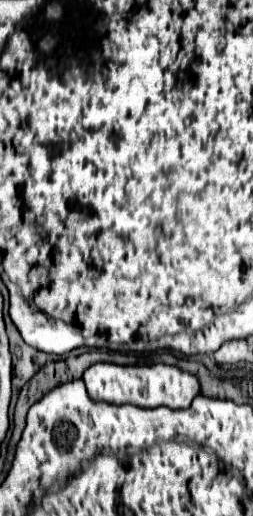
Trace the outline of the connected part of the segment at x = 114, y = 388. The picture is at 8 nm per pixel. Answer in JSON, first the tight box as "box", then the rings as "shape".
{"box":[84,363,200,409],"shape":[[[96,363],[84,371],[86,391],[92,401],[104,401],[112,405],[136,405],[136,407],[158,407],[166,405],[170,409],[186,409],[192,399],[200,393],[198,377],[180,371],[178,367],[156,363],[156,365],[114,365]]]}

